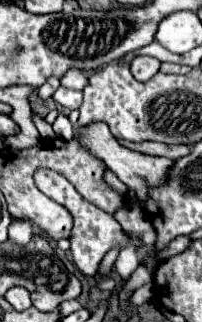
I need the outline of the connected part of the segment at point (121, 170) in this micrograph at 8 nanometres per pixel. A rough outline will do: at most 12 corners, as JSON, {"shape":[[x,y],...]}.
{"shape":[[106,122],[74,124],[76,140],[98,156],[142,208],[146,188],[162,184],[170,158],[124,148]]}

